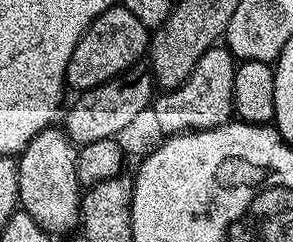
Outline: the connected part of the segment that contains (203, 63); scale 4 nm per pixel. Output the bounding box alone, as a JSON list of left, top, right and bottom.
[151,43,237,135]

